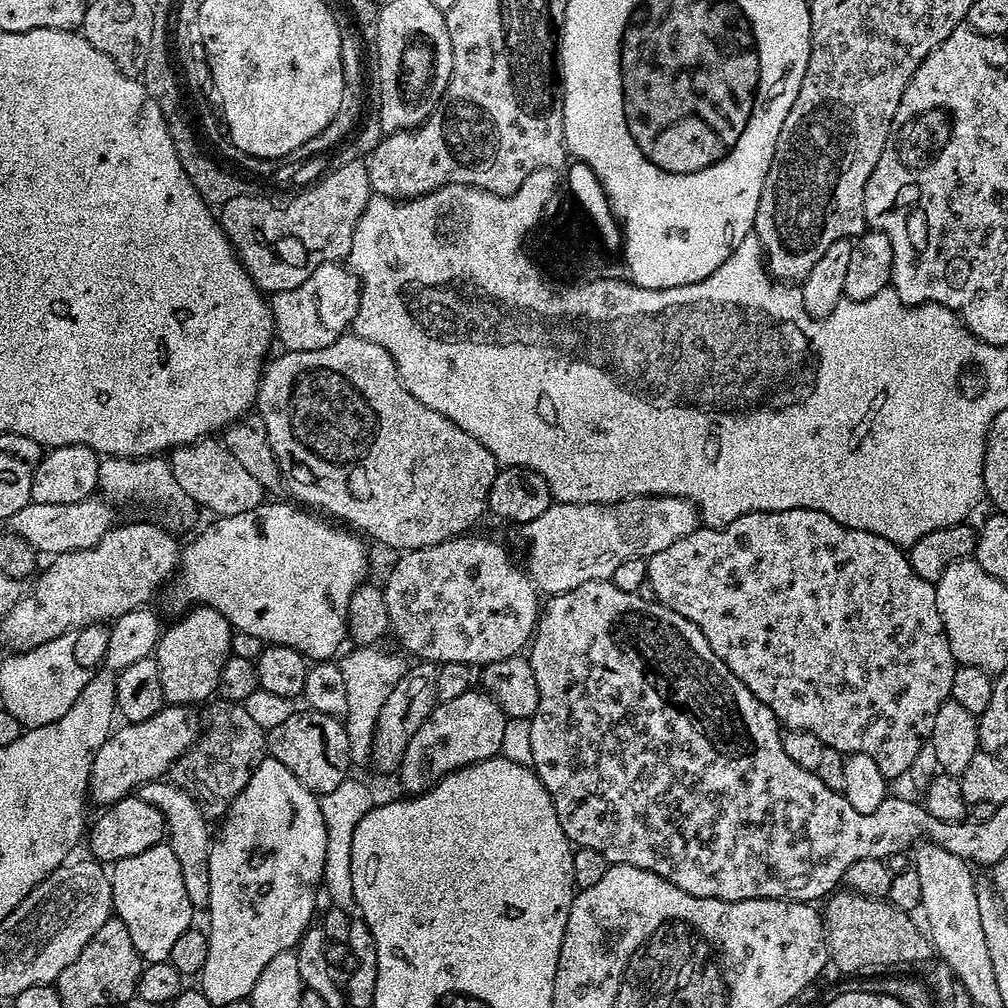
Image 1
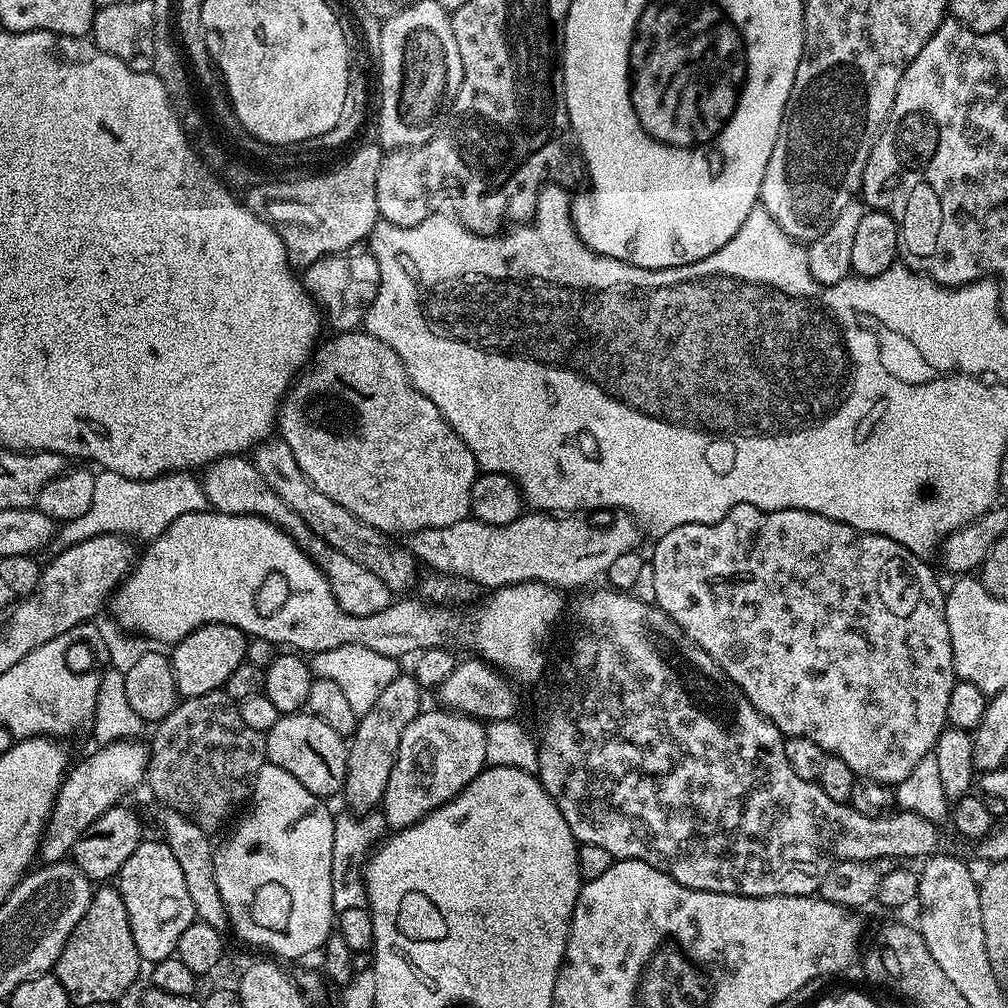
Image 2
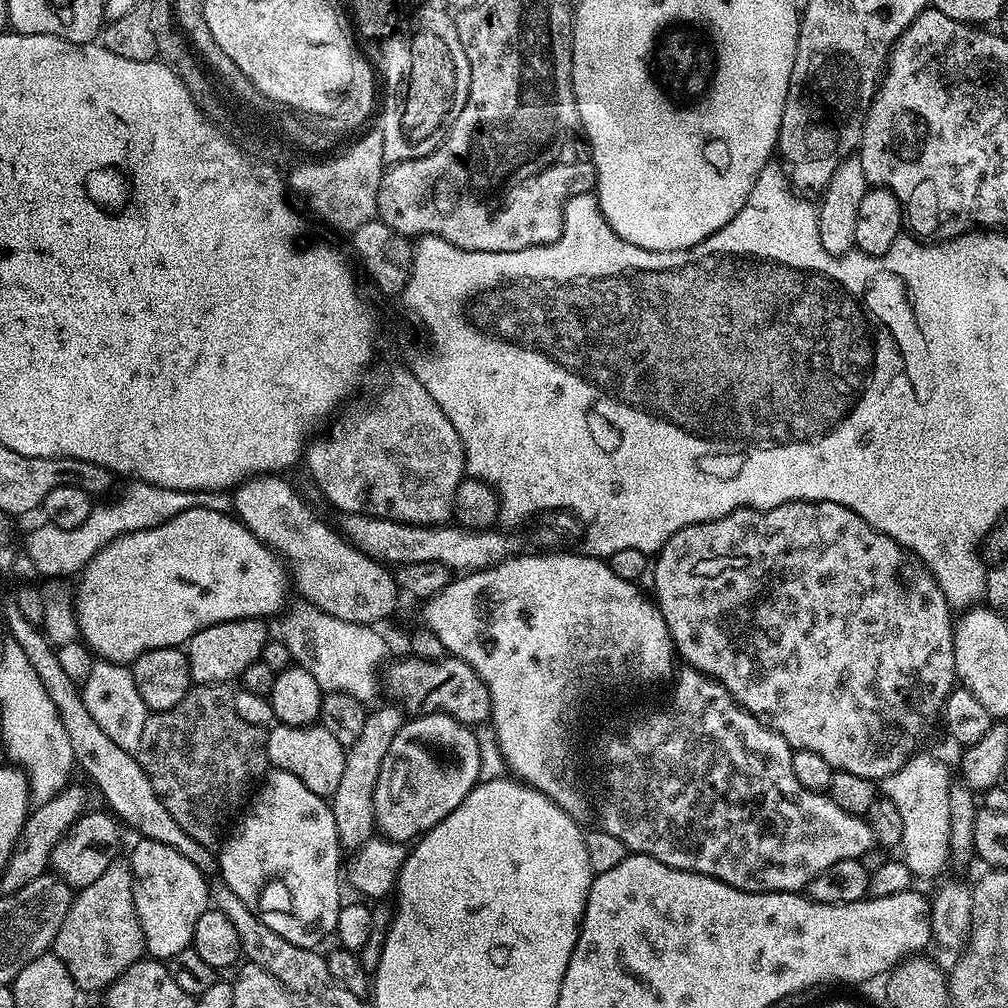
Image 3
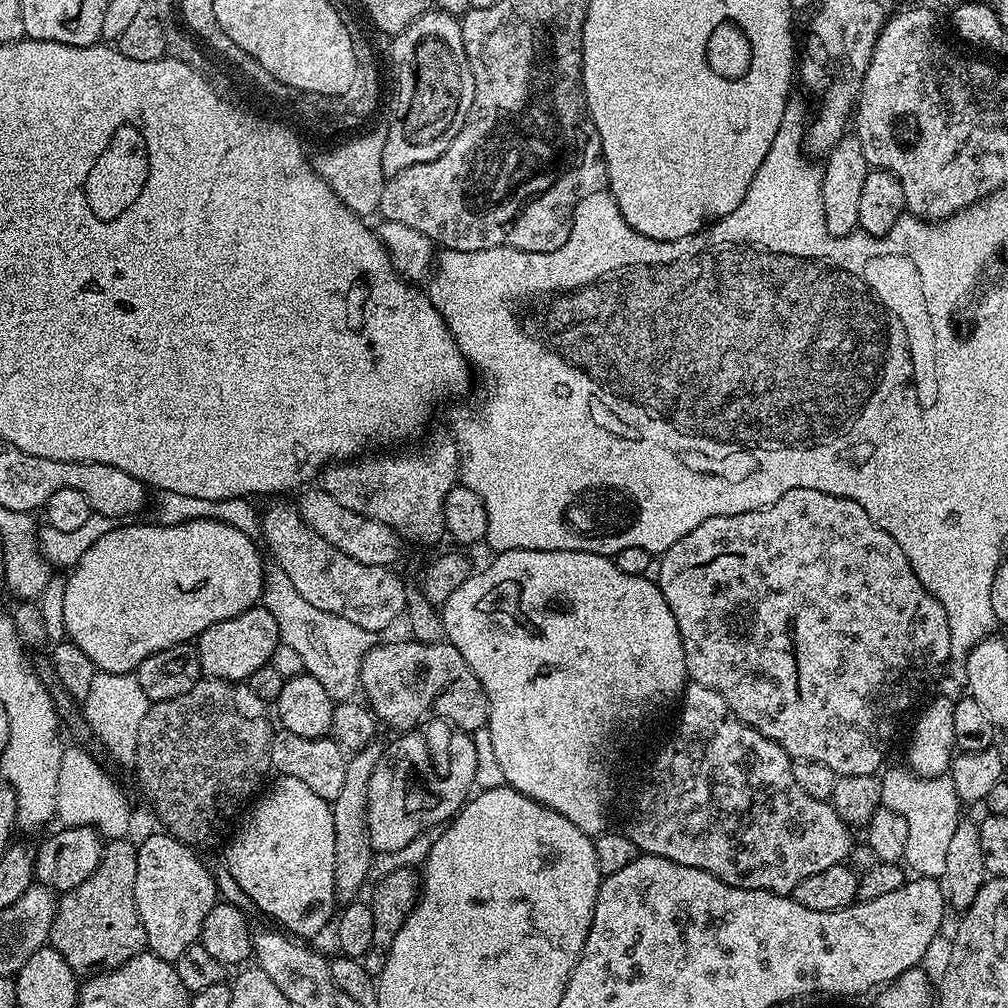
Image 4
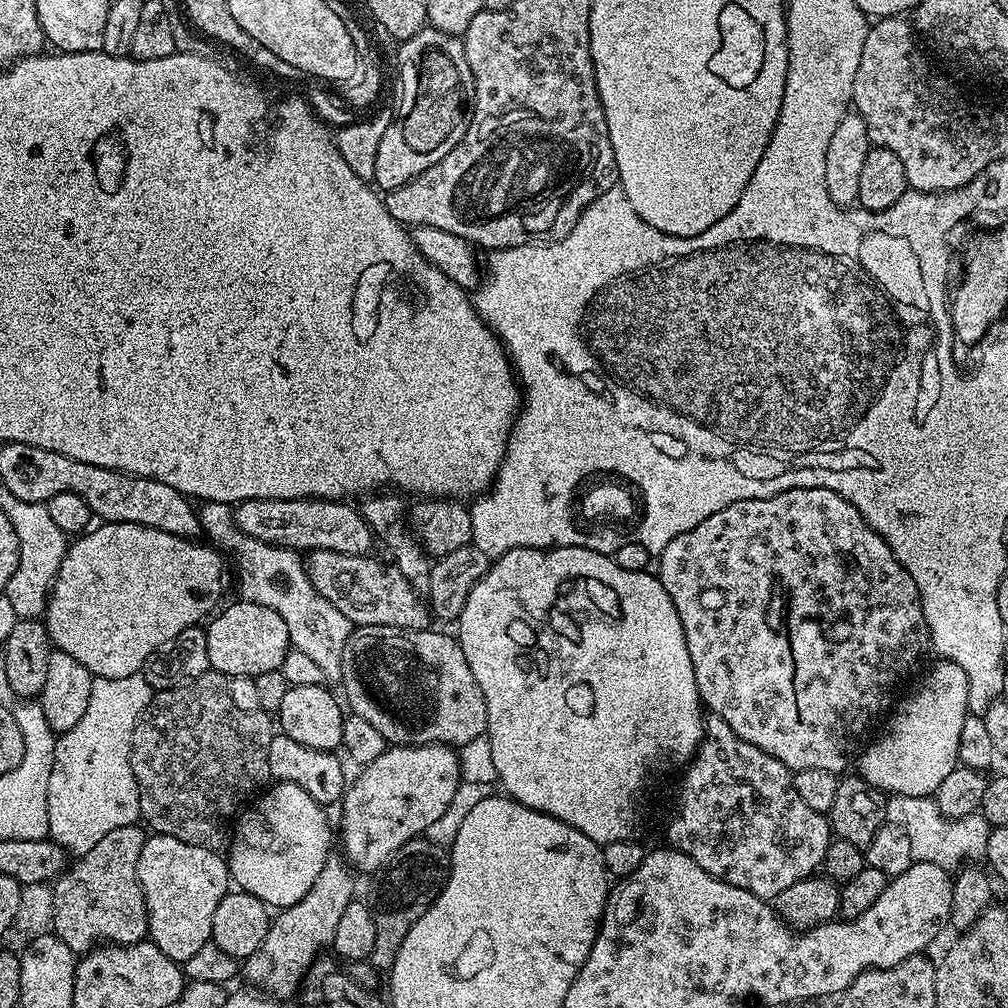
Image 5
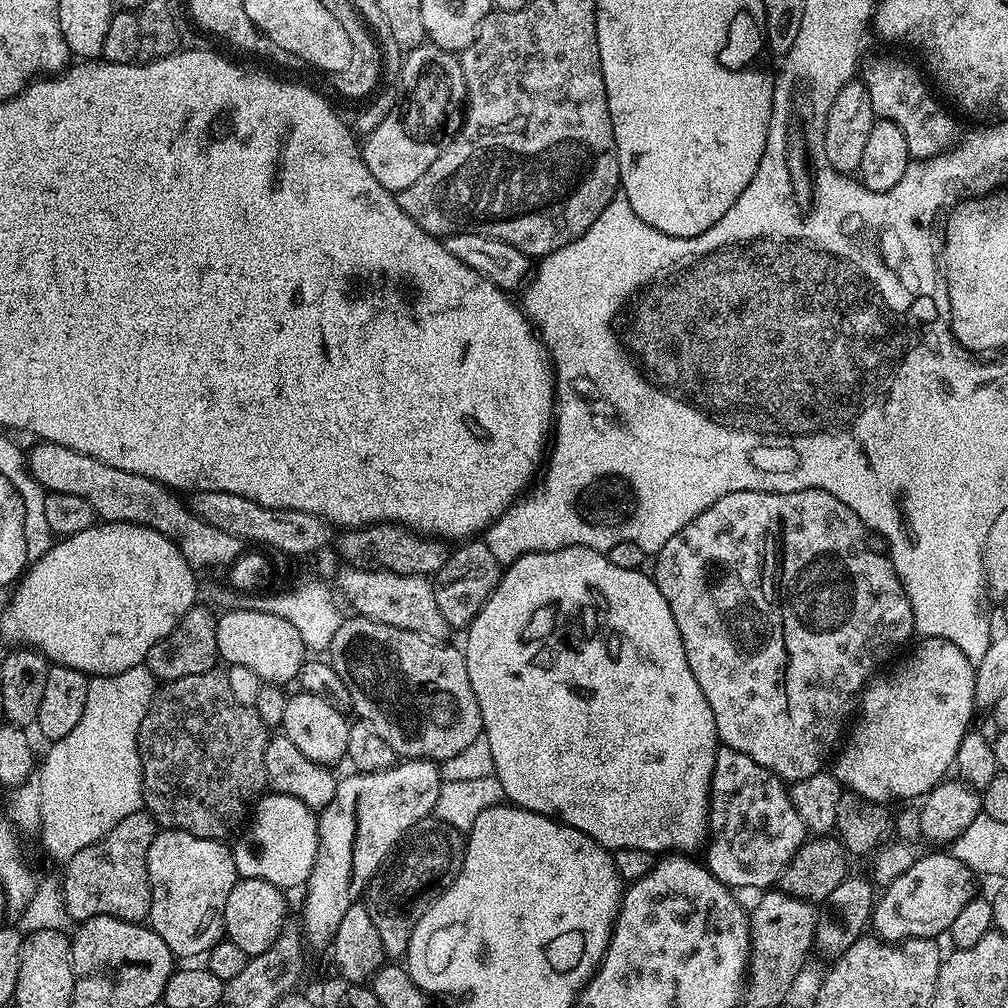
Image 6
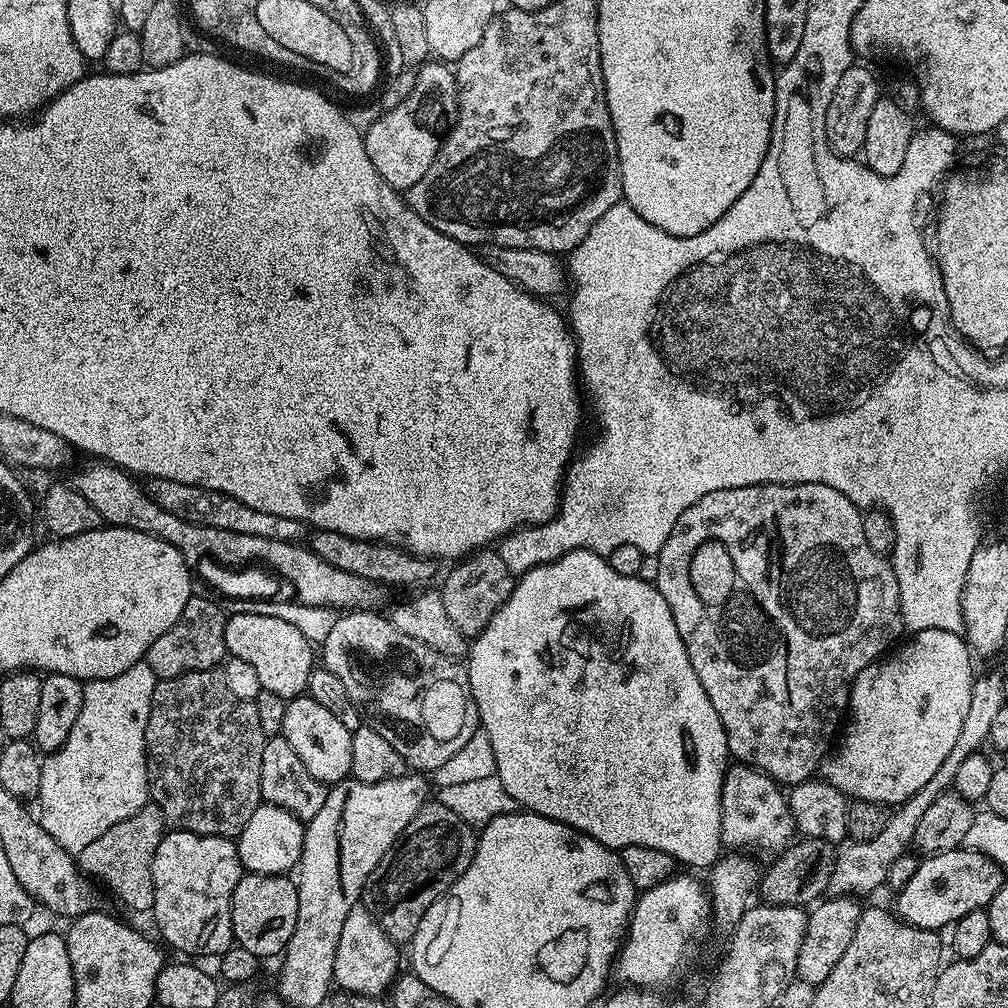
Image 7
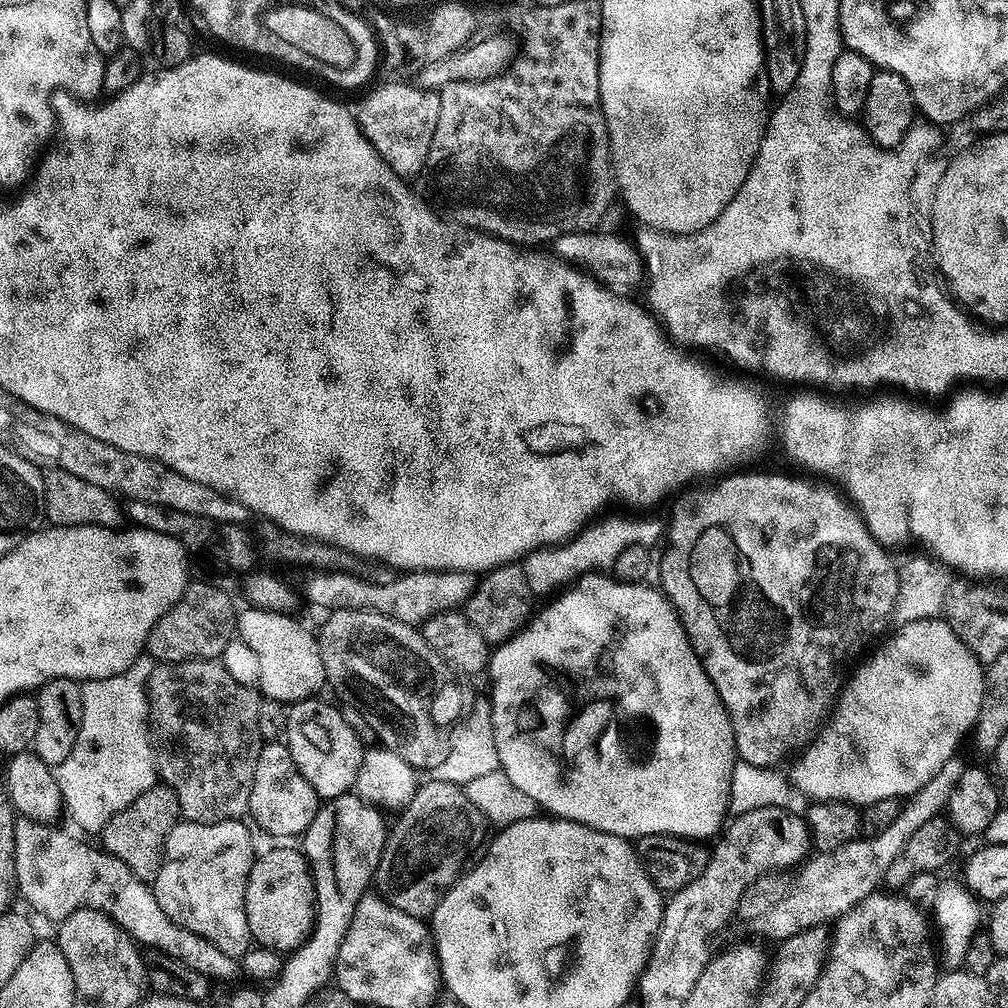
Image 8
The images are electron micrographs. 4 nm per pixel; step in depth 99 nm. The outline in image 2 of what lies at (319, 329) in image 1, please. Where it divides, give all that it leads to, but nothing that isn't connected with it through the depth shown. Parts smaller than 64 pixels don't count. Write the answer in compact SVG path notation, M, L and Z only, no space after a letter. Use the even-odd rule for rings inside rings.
M357 246L348 249L346 252L335 252L332 256L324 256L320 260L315 260L307 265L302 272L302 280L306 285L307 291L322 305L326 313L326 324L333 329L333 333L355 332L362 324L362 310L367 309L368 305L374 302L376 288L380 284L380 271L378 262L372 257L371 251Z

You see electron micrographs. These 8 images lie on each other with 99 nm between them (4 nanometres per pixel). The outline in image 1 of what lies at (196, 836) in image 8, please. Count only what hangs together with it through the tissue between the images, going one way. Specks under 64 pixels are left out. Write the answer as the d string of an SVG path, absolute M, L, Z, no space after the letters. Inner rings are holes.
M167 842L150 846L142 854L122 858L111 865L112 911L115 919L121 920L130 930L134 950L138 950L145 964L168 960L174 942L182 938L186 929L193 927L194 909L186 895L186 885L182 883L182 870L178 867L178 857L170 850Z

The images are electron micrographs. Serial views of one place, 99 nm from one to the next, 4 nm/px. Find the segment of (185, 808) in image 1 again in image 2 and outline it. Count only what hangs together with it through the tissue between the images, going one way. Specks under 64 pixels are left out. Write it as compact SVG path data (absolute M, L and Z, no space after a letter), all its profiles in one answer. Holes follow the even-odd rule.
M165 807L160 816L160 828L162 839L167 844L170 854L182 866L182 874L186 877L186 890L190 893L190 900L194 902L196 919L214 926L214 930L224 932L229 927L228 911L222 902L222 894L218 894L218 882L214 878L214 851L213 837L202 830L190 818L186 818L181 812L173 808Z

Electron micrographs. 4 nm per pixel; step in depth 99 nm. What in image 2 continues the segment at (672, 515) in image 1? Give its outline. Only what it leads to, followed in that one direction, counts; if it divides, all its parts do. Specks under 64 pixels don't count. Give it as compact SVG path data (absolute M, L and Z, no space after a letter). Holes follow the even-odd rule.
M532 510L506 526L490 526L469 518L454 522L454 526L427 528L411 533L406 546L421 565L429 564L436 571L433 573L481 584L484 590L531 580L569 590L599 576L601 579L610 562L622 554L637 551L641 547L640 532L641 525L629 512L596 510L589 518L584 514L556 515Z

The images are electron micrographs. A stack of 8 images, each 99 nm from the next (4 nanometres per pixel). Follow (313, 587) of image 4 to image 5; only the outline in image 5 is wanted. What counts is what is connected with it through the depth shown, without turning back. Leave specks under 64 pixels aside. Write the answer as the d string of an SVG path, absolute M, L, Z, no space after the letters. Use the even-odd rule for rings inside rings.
M318 550L307 553L306 567L308 577L322 594L337 608L346 614L354 626L394 626L424 630L429 627L430 609L425 601L412 589L408 579L391 562L383 564L375 560L375 555L351 556L338 554L330 550Z

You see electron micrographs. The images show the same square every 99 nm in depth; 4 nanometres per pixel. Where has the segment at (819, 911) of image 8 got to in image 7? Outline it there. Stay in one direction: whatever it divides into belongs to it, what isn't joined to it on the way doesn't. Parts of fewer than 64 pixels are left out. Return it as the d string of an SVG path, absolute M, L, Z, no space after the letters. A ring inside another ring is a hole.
M988 672L985 676L977 675L973 679L970 706L966 710L966 719L962 721L958 742L954 742L954 750L950 750L946 762L942 762L942 766L938 766L934 778L930 778L930 782L926 782L926 786L922 786L922 790L918 790L918 794L914 794L910 799L904 801L889 815L886 830L882 830L882 834L878 834L878 838L857 840L844 846L849 846L849 848L841 847L839 849L838 855L835 857L830 885L833 893L864 898L867 892L872 892L875 888L882 887L883 884L885 886L890 873L901 859L899 856L907 848L913 847L914 830L918 830L918 822L922 818L922 813L930 806L930 802L934 802L934 798L938 798L943 792L949 791L953 787L954 774L958 774L959 764L964 759L970 758L970 754L981 751L988 744L990 725L993 724L998 710L1006 707L1004 692L1000 689L1003 684L1003 678L996 672Z

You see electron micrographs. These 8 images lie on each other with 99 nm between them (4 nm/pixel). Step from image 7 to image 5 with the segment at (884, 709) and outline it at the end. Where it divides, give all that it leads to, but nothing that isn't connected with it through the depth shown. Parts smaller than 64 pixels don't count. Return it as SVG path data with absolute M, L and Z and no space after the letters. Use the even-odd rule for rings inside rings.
M936 662L924 685L901 702L888 724L888 733L863 749L859 775L885 794L931 797L942 786L946 774L958 766L958 737L968 715L966 674L954 662Z

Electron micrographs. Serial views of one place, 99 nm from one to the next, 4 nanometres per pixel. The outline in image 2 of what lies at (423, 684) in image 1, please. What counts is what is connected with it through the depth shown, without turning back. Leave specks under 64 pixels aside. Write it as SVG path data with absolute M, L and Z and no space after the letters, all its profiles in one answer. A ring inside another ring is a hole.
M398 675L394 678L394 682L390 682L390 686L386 686L386 690L382 690L378 702L374 702L374 706L370 706L370 710L366 710L366 714L357 719L356 730L352 733L348 744L346 778L342 789L342 797L344 796L345 802L348 803L345 805L351 811L357 814L371 812L383 801L386 782L390 782L390 770L394 770L394 762L398 758L398 746L402 742L402 734L406 734L406 726L410 726L410 722L414 722L414 718L422 711L420 695L422 695L422 689L415 676Z

